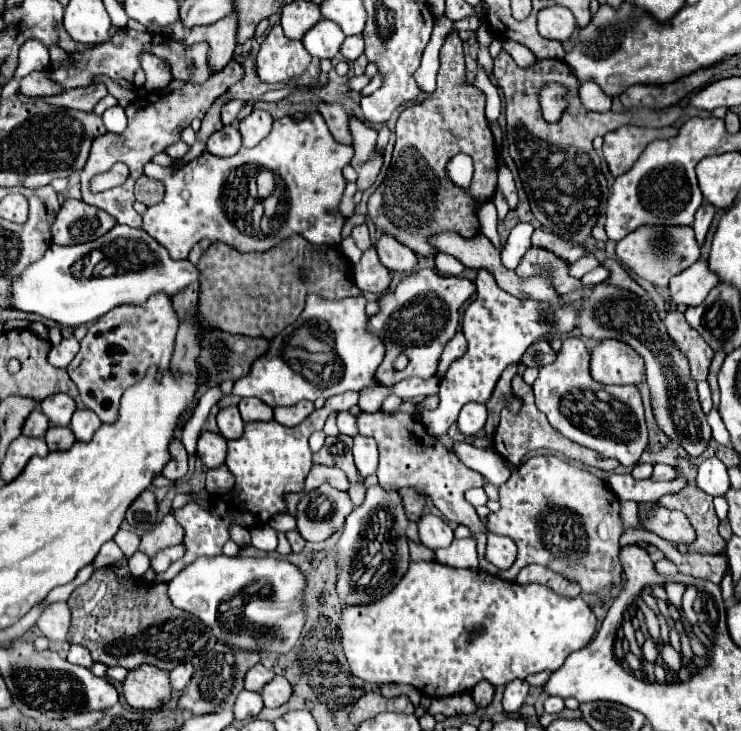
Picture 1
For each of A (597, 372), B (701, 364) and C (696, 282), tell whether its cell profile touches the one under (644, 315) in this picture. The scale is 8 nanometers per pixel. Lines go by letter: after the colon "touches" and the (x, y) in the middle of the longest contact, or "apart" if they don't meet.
A: touches (633, 351)
B: touches (678, 351)
C: apart

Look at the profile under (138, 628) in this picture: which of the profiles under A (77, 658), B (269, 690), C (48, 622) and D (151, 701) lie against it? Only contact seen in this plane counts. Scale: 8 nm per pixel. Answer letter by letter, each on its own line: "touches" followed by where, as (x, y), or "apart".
A: touches (88, 650)
B: apart
C: touches (69, 610)
D: touches (150, 664)

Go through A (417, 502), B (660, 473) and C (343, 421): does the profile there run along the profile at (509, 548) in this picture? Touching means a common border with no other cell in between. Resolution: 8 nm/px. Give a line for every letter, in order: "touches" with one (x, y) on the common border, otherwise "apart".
A: touches (416, 490)
B: apart
C: touches (356, 424)

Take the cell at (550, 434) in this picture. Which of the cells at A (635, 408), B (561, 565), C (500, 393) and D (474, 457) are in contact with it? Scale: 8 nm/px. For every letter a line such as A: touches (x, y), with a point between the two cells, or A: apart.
A: touches (566, 436)
B: touches (572, 462)
C: touches (508, 409)
D: touches (499, 454)

